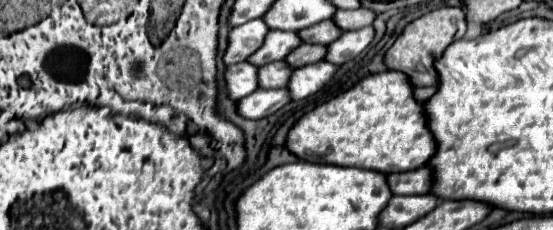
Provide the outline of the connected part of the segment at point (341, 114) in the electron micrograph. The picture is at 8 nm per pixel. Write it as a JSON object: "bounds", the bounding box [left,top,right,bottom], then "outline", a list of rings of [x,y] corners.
{"bounds":[286,70,436,174],"outline":[[[394,70],[370,74],[348,92],[338,94],[336,98],[304,114],[290,130],[286,146],[300,160],[324,162],[324,164],[336,164],[336,166],[358,166],[358,168],[378,170],[386,174],[416,170],[428,164],[430,158],[436,154],[436,140],[428,128],[428,116],[424,114],[422,102],[414,98],[412,84],[408,84],[408,76],[404,76],[404,72],[394,72]]]}

